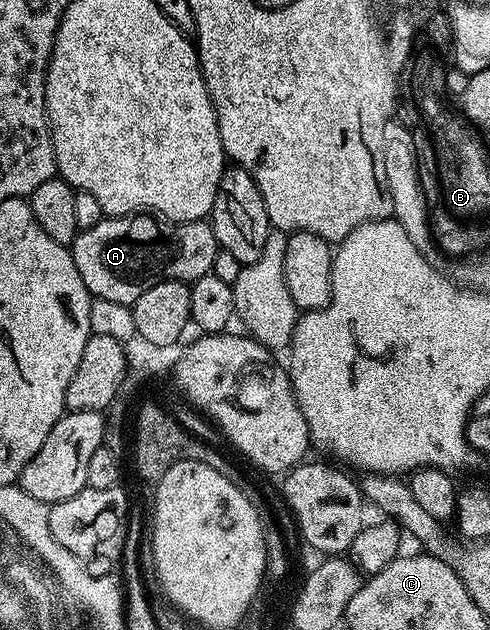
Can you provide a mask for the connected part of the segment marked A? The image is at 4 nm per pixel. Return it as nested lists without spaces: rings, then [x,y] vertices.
[[[137,214],[127,216],[110,216],[103,218],[95,226],[82,228],[72,242],[73,261],[79,270],[79,278],[83,278],[83,286],[87,286],[90,297],[107,298],[107,302],[123,302],[133,305],[151,286],[164,280],[183,280],[192,282],[200,276],[212,273],[213,263],[219,251],[217,239],[213,233],[212,223],[205,220],[192,220],[186,224],[166,222],[164,219],[154,219],[154,224],[146,226],[142,232],[137,232],[142,217]]]

